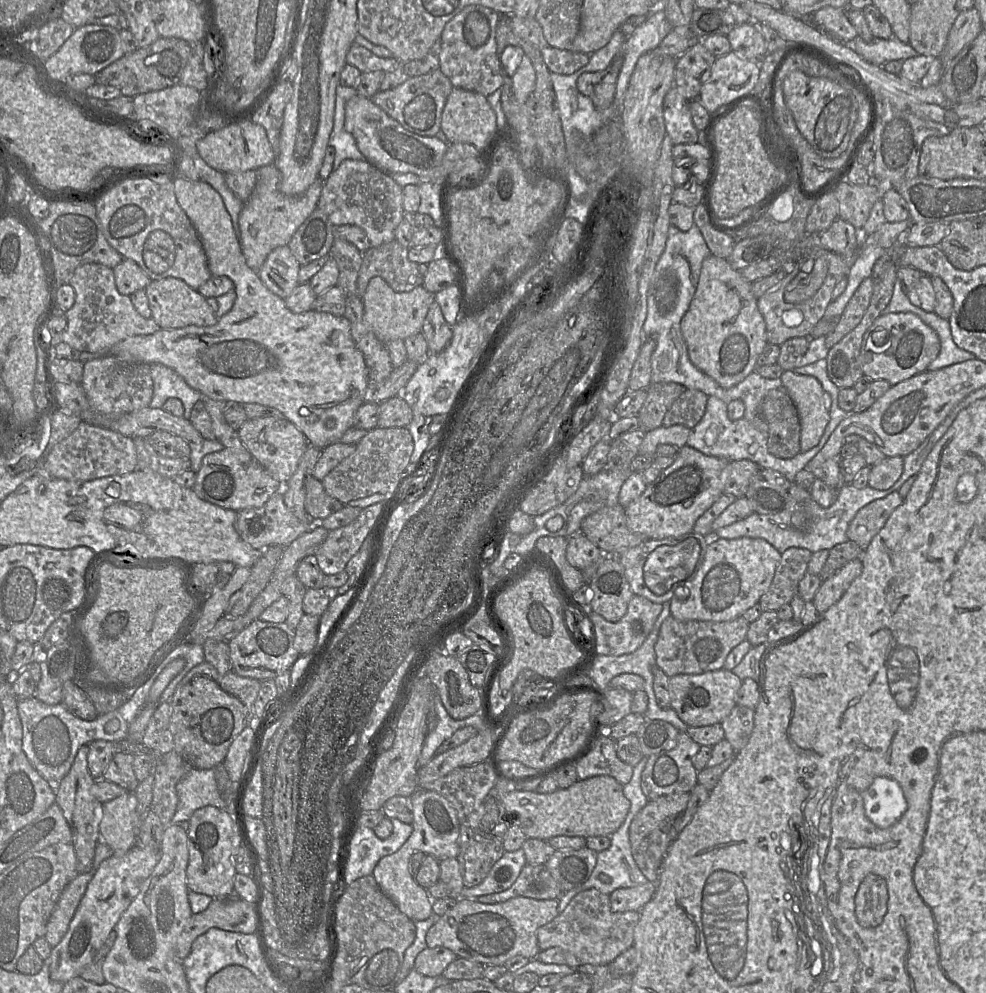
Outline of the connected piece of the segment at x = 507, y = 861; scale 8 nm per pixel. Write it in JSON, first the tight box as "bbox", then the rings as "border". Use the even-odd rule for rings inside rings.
{"bbox":[461,848,526,899],"border":[[[522,848],[514,852],[505,851],[503,856],[493,865],[487,877],[476,887],[464,887],[461,897],[476,899],[482,895],[499,893],[509,889],[526,864]]]}

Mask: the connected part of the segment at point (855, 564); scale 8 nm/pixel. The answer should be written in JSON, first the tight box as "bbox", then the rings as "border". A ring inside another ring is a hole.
{"bbox":[812,559,862,612],"border":[[[854,559],[845,564],[831,577],[822,581],[812,600],[818,612],[825,612],[834,605],[850,584],[860,576],[862,569],[862,559]]]}

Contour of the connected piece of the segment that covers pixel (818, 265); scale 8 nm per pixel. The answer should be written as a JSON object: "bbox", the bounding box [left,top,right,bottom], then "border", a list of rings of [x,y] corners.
{"bbox":[785,258,828,304],"border":[[[826,258],[814,259],[812,272],[810,274],[804,271],[798,272],[786,287],[788,290],[785,295],[786,302],[799,304],[812,297],[823,284],[827,272],[828,263]]]}

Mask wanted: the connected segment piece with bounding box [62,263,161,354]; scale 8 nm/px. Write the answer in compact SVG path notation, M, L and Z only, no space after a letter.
M97 263L81 265L74 271L69 284L75 291L75 302L64 314L67 326L62 332L62 341L80 352L109 354L113 346L128 337L150 335L161 329L152 317L145 318L137 312L129 296L120 294L112 268Z

